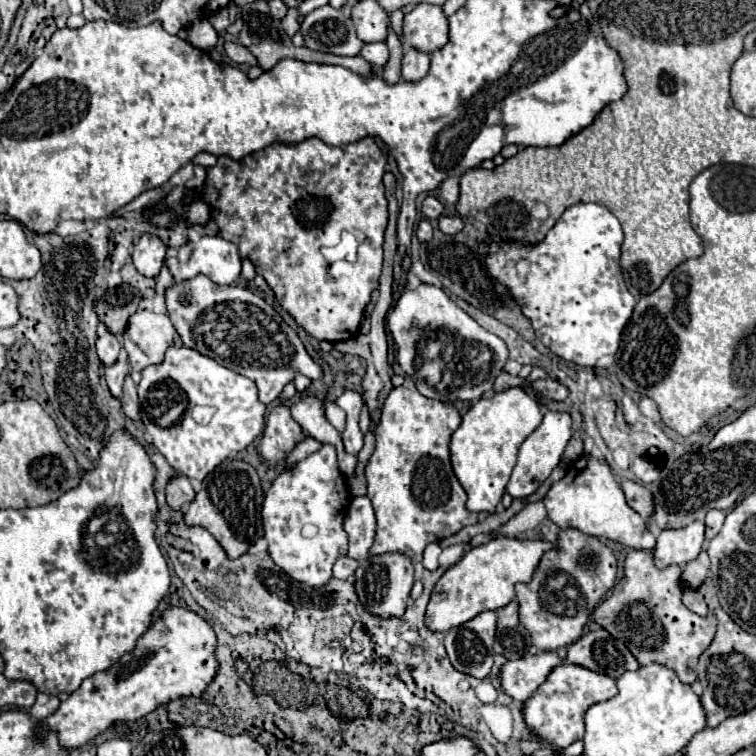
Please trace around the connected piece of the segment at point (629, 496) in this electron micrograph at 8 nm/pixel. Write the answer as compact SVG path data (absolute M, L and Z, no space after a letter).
M622 479L620 483L622 483L628 505L634 511L638 511L644 519L650 519L652 517L652 491L648 487L644 487L644 485L632 483L630 479Z

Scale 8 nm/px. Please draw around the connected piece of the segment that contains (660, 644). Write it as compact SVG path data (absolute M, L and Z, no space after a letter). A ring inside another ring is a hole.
M632 549L626 555L624 577L612 589L612 595L604 599L594 609L594 621L600 623L612 637L626 641L632 647L632 655L640 665L660 663L672 669L682 683L692 685L696 681L698 657L708 649L716 635L716 617L714 609L720 605L712 581L706 577L700 585L708 603L708 615L700 617L682 603L682 567L672 565L668 569L658 569L652 561L650 551ZM634 633L634 637L632 637Z

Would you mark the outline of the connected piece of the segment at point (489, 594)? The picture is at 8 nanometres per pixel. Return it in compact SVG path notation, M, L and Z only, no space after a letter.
M496 537L486 545L472 547L436 583L424 617L426 627L430 631L446 633L452 627L464 625L486 609L496 611L508 605L514 599L514 583L528 583L538 567L542 553L548 549L552 549L552 543L518 541L510 537Z

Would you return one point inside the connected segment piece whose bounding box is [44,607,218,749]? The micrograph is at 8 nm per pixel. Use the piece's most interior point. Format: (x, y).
(175, 658)

